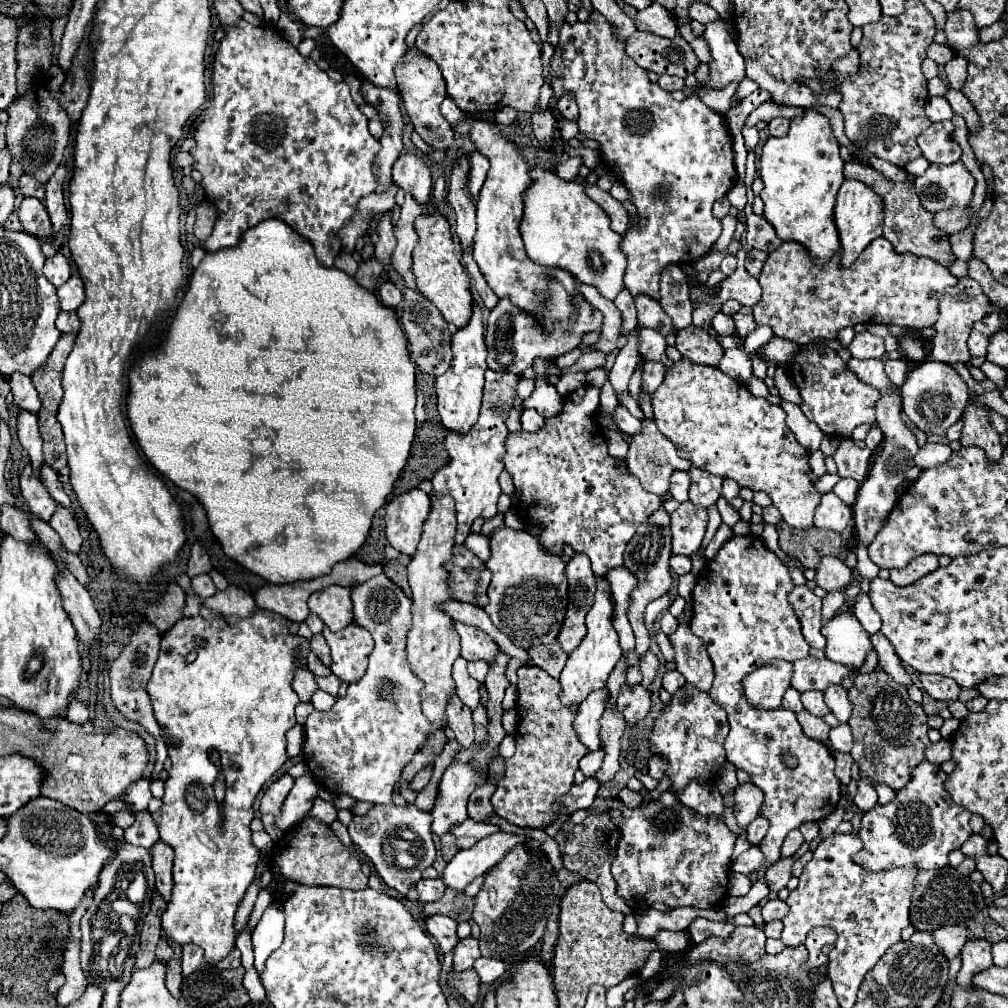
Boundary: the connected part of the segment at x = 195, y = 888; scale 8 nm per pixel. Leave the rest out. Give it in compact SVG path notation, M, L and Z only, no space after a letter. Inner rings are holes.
M255 610L253 616L249 618L239 618L239 616L223 616L223 614L213 614L213 618L203 618L203 616L195 616L195 618L183 618L179 620L173 628L169 628L163 636L161 636L161 648L159 648L159 658L155 662L155 668L153 668L153 676L147 684L147 694L151 698L151 706L153 706L153 716L155 720L159 722L161 728L165 728L165 734L167 734L167 750L169 750L169 760L171 760L171 770L169 770L169 778L165 780L165 794L163 794L163 806L153 812L153 820L157 822L157 828L159 828L159 834L161 834L161 840L165 844L169 844L175 852L175 860L173 860L173 880L175 880L175 886L173 886L173 898L167 906L167 910L163 912L163 930L175 938L181 946L185 942L193 942L197 946L201 946L205 950L205 962L213 964L213 962L219 962L223 960L233 948L235 948L235 928L233 928L233 918L235 918L235 910L237 910L237 904L239 900L243 898L245 890L249 888L249 884L253 882L255 878L255 866L257 866L257 860L259 860L259 850L253 846L251 842L251 820L253 820L253 802L255 802L255 796L259 794L259 790L265 786L265 782L269 782L269 778L287 762L287 752L285 752L285 732L289 728L293 728L297 722L295 722L295 706L299 704L299 696L295 694L291 682L293 682L293 674L295 674L295 668L297 664L305 666L307 664L307 654L311 652L309 648L309 642L297 634L291 634L289 632L289 626L291 626L291 620L287 620L285 616L281 614L275 614L275 612L269 612L269 610ZM195 644L197 644L197 660L191 662L191 664L185 664L185 656L195 650ZM209 750L215 750L217 752L217 758L211 758L209 756ZM219 774L225 776L225 802L223 802L223 814L219 814L219 806L217 806L217 800L213 796L213 784L215 780L219 778Z

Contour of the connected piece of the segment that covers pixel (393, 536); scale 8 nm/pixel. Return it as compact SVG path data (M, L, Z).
M415 488L395 496L385 508L385 534L393 548L413 556L421 538L421 526L429 514L429 496Z

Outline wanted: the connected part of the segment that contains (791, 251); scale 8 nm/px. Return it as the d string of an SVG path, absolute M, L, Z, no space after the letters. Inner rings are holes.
M875 238L863 252L861 258L849 268L841 270L837 262L837 254L827 264L813 264L807 250L801 244L787 242L773 250L761 270L759 284L763 288L761 300L751 308L757 326L771 326L773 336L785 338L789 342L797 342L799 346L811 344L815 340L835 340L839 330L847 326L855 326L859 322L869 324L895 324L905 328L925 328L933 326L939 318L939 300L943 298L945 288L955 286L957 278L941 264L933 262L931 258L921 258L915 254L899 254L889 246L889 240Z

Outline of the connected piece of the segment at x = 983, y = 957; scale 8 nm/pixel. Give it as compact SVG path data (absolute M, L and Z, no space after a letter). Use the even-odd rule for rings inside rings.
M971 938L965 942L965 946L961 948L961 960L963 966L957 974L957 984L961 986L971 986L971 976L987 970L993 966L991 960L991 944L983 938Z

